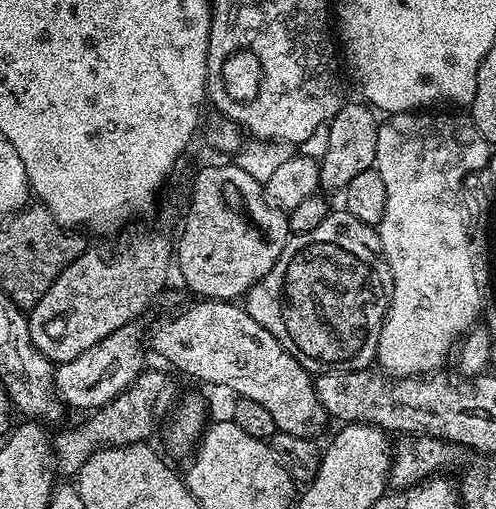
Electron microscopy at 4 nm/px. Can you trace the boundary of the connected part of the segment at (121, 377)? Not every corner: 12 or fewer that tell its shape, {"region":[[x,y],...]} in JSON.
{"region":[[140,324],[60,362],[57,396],[73,409],[111,403],[143,370]]}

